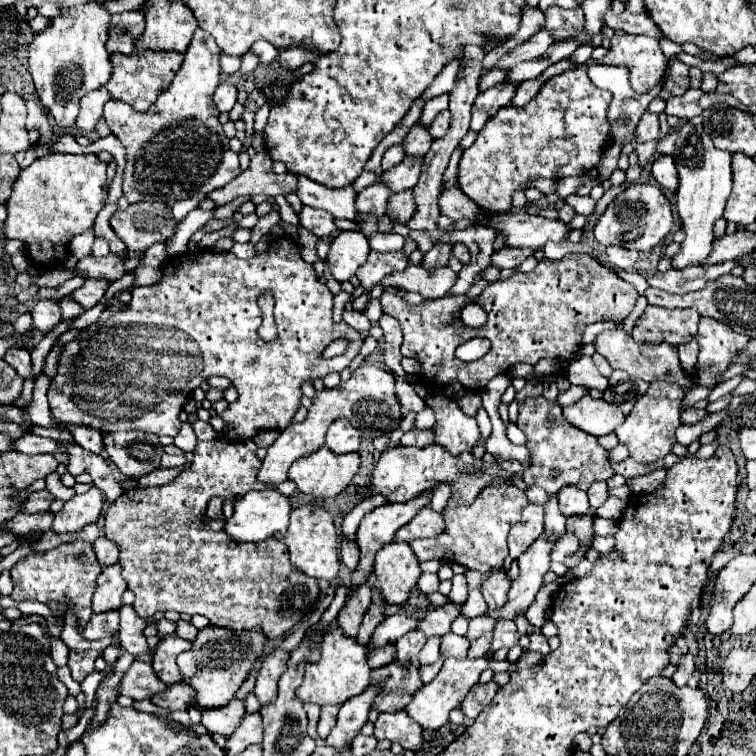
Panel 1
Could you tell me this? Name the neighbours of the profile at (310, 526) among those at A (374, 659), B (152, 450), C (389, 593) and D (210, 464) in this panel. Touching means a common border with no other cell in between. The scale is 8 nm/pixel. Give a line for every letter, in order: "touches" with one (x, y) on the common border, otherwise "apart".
A: apart
B: apart
C: apart
D: touches (291, 561)

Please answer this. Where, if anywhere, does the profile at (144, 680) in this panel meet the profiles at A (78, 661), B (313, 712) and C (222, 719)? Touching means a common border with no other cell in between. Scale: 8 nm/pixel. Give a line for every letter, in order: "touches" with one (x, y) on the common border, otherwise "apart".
A: apart
B: apart
C: apart

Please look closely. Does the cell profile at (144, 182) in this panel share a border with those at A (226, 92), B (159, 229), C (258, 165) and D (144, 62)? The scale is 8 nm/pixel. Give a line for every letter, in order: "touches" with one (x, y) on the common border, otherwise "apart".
A: touches (213, 99)
B: touches (152, 200)
C: touches (225, 183)
D: touches (158, 96)

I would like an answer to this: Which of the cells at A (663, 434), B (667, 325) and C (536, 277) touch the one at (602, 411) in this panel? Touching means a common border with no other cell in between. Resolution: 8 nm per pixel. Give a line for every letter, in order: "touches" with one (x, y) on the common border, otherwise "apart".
A: touches (620, 424)
B: apart
C: apart

